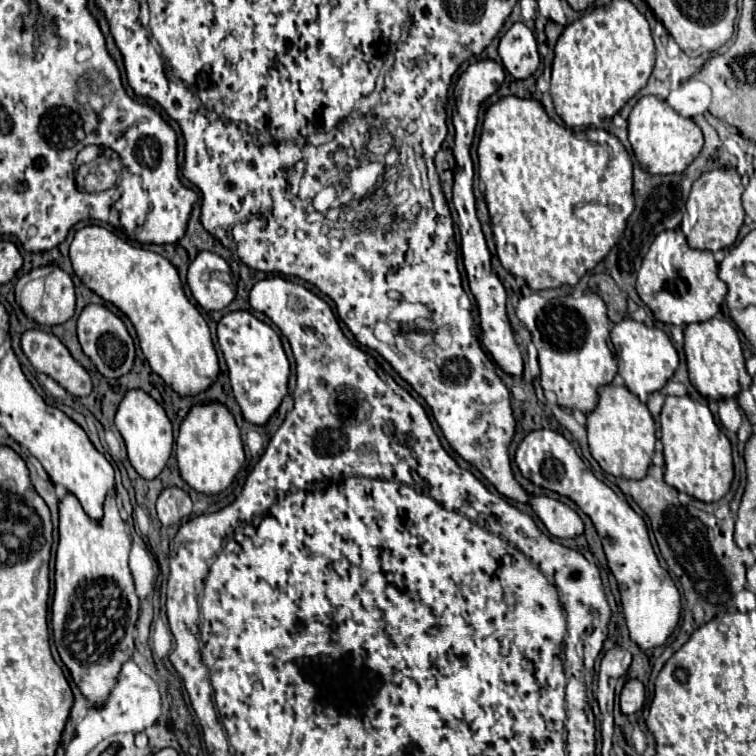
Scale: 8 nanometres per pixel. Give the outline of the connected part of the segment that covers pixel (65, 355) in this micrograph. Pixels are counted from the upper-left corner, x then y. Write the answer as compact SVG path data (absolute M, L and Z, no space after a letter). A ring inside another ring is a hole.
M27 330L21 336L21 348L33 368L51 376L73 396L89 396L93 382L89 372L71 356L65 344L51 332Z

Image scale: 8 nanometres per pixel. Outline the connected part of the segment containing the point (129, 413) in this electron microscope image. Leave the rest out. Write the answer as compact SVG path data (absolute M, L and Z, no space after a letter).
M139 388L129 390L117 408L115 426L125 440L129 460L133 468L137 470L137 474L147 480L157 478L161 470L165 468L171 456L171 448L173 448L173 428L171 428L171 420L167 418L163 406L157 400L153 400L145 390L139 390Z

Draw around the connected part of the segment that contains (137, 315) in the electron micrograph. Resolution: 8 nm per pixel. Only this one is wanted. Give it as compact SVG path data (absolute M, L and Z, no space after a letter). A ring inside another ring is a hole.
M89 224L75 232L69 258L81 282L115 304L135 326L141 350L155 374L159 374L181 396L199 394L219 374L217 354L209 326L199 310L187 300L177 268L157 252L133 246L111 230Z

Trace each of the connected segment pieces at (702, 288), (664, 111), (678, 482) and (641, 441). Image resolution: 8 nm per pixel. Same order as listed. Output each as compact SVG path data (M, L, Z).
M667 230L655 238L647 256L643 258L643 264L637 274L637 294L643 300L643 304L651 308L655 320L659 322L665 322L665 324L707 322L719 312L721 302L725 300L725 294L727 294L727 284L719 280L717 270L719 266L709 250L693 250L687 246L687 240L681 230Z
M643 96L631 110L629 116L629 142L633 154L641 168L651 174L679 174L683 172L701 152L703 132L701 128L689 120L679 116L665 100L657 96Z
M667 396L661 410L661 442L665 454L665 482L669 486L701 502L717 502L729 492L735 476L731 442L717 426L709 406L689 396Z
M609 384L599 390L599 404L587 416L587 436L591 456L599 462L599 466L617 478L643 480L647 476L647 468L653 462L655 454L655 422L643 402L635 394L631 394L623 386Z

